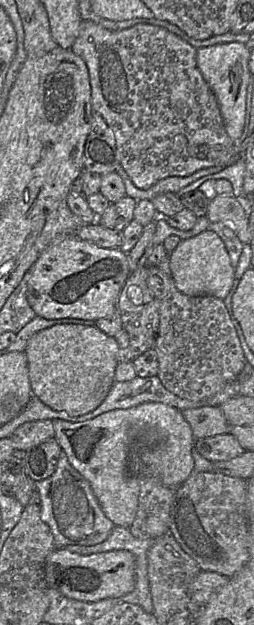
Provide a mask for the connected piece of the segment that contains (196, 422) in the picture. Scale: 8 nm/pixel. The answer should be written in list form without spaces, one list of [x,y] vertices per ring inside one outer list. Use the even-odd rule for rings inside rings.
[[[202,406],[181,411],[195,440],[230,433],[228,422],[219,406]]]

